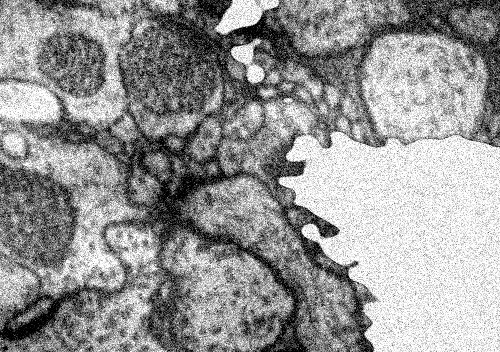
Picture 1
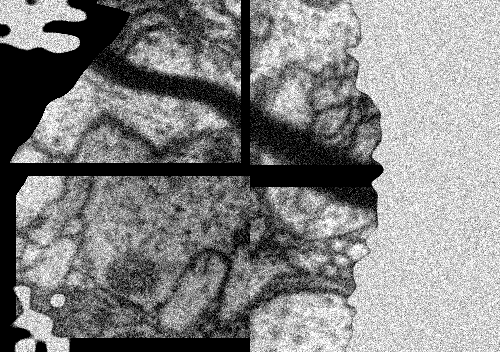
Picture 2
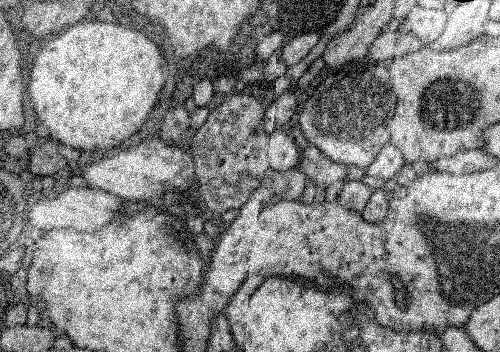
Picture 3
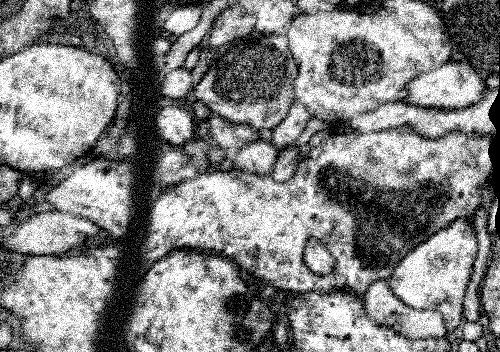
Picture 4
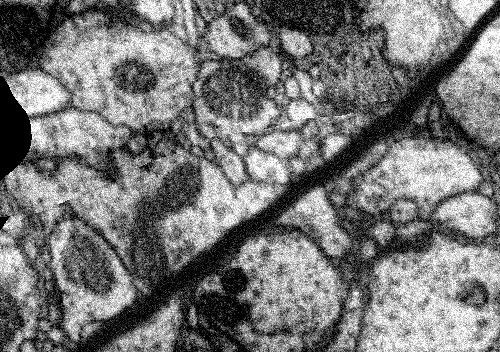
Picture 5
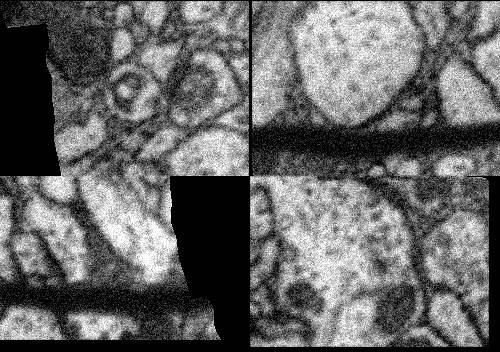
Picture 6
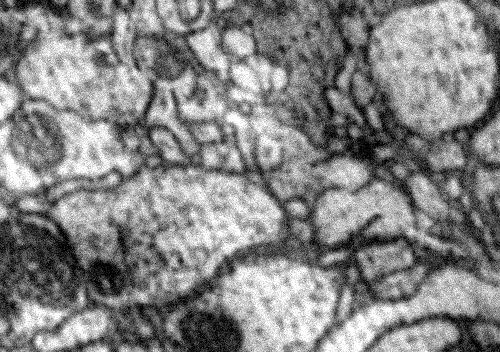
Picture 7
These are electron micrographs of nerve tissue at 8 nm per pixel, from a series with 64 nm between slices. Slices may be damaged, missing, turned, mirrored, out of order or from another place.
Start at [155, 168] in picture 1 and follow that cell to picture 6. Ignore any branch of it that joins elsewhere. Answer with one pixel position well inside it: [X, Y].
[259, 219]

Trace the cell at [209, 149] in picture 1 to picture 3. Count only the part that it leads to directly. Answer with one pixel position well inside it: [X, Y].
[322, 173]

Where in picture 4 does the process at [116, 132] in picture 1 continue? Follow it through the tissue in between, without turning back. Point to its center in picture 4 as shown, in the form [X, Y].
[286, 133]

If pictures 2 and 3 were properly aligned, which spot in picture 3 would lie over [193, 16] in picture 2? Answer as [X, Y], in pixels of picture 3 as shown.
[355, 336]

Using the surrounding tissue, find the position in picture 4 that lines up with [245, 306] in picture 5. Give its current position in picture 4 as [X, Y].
[221, 331]

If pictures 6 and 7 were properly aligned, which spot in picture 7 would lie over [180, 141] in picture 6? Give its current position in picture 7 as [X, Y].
[120, 35]

